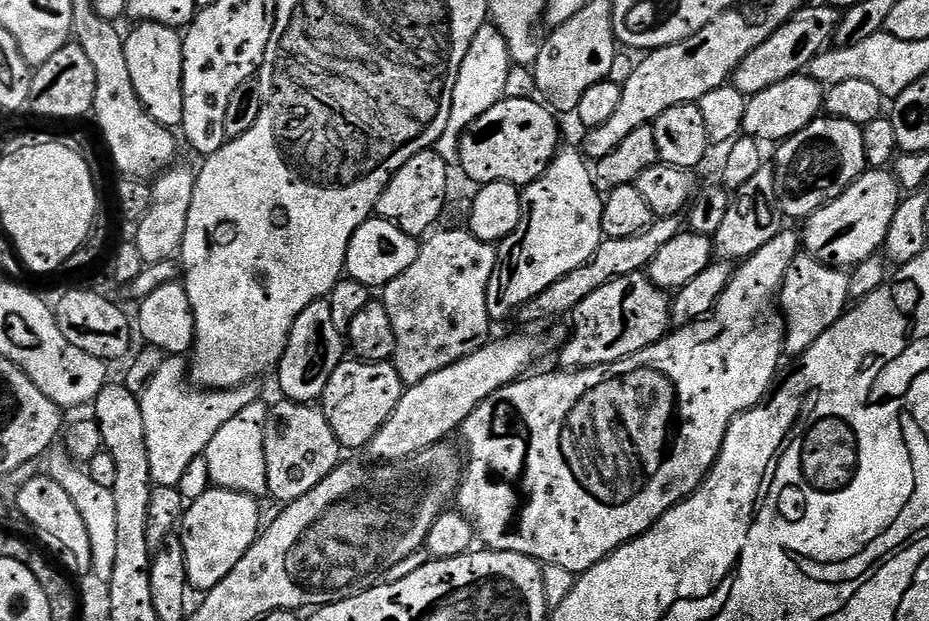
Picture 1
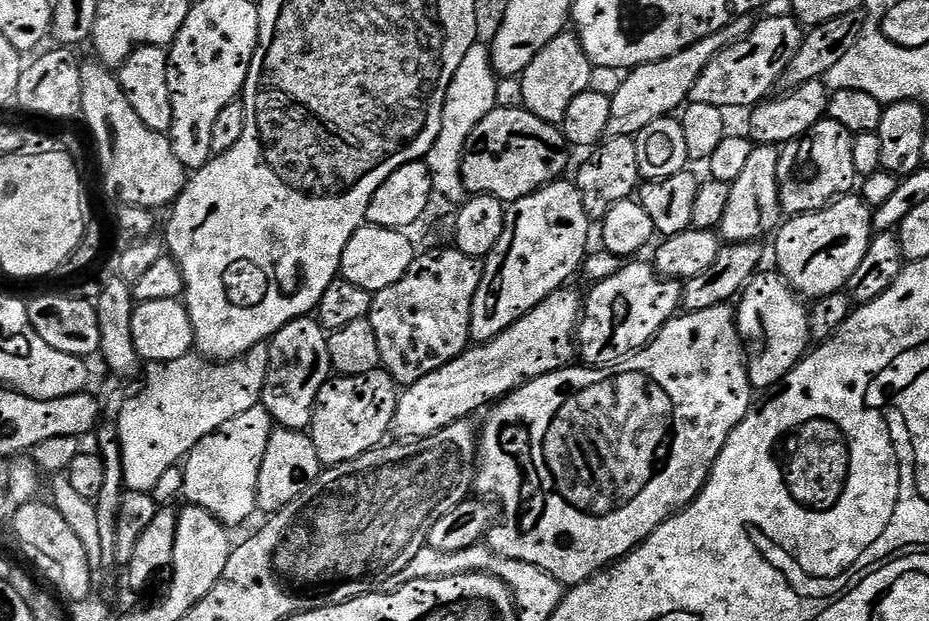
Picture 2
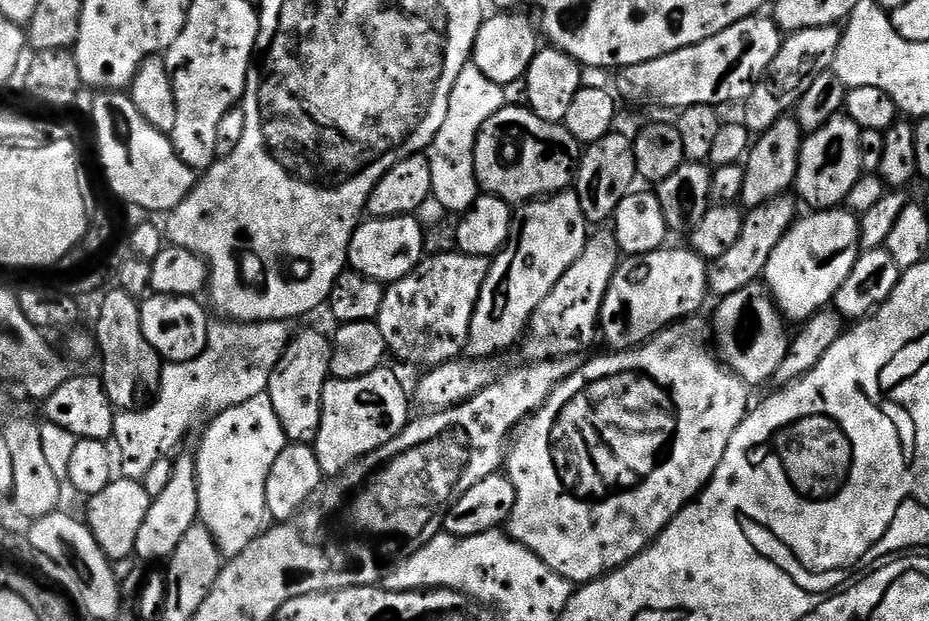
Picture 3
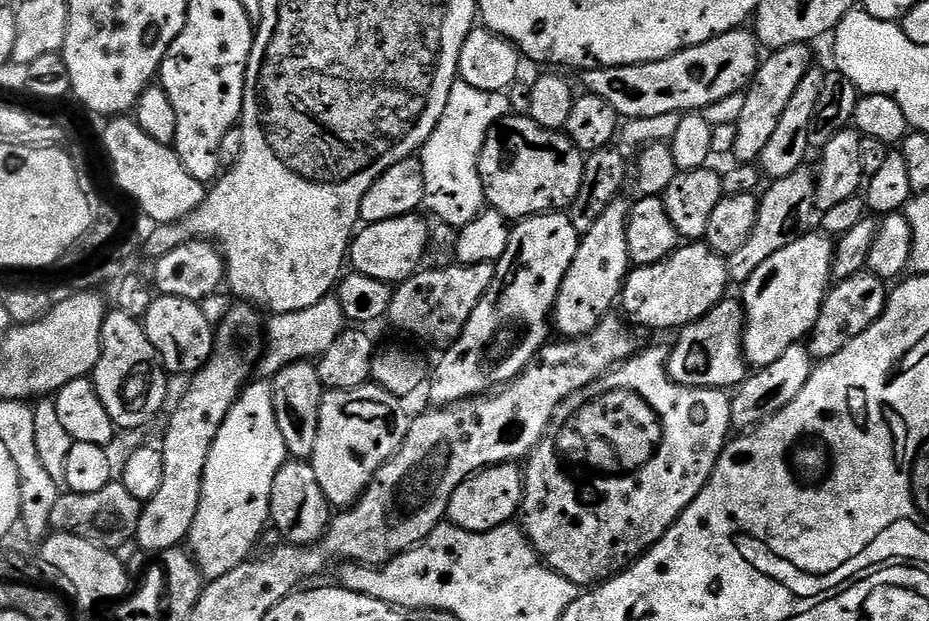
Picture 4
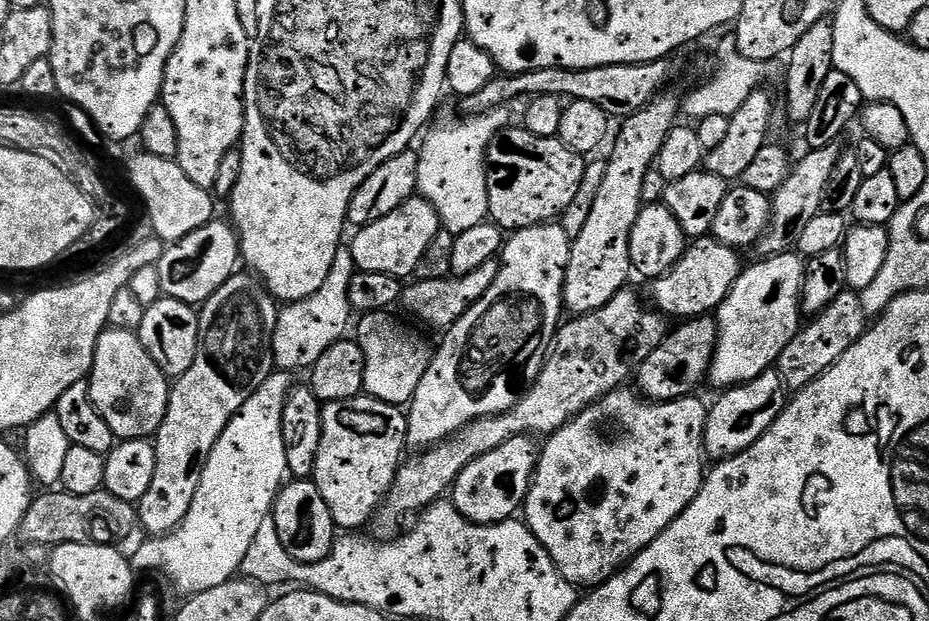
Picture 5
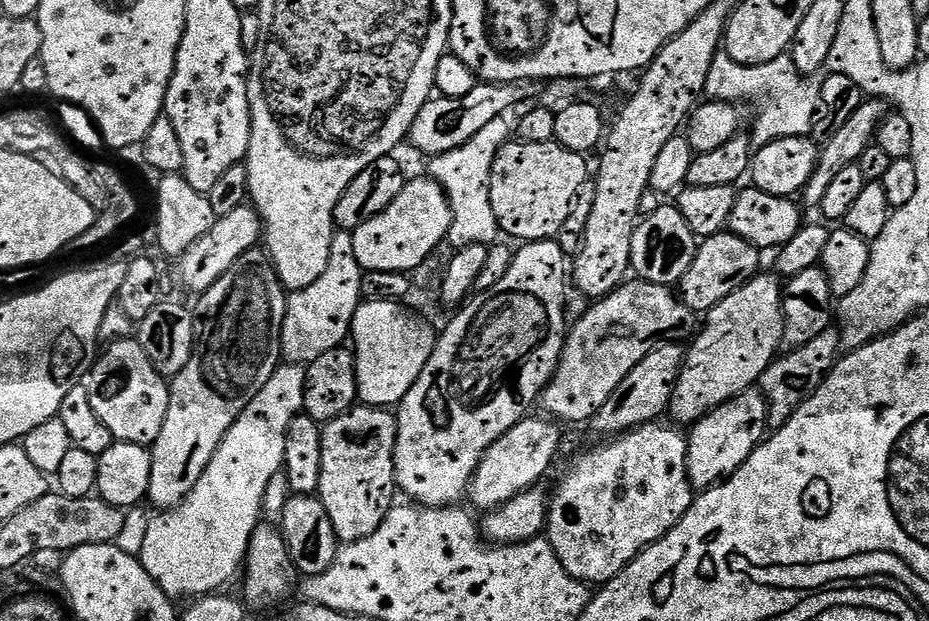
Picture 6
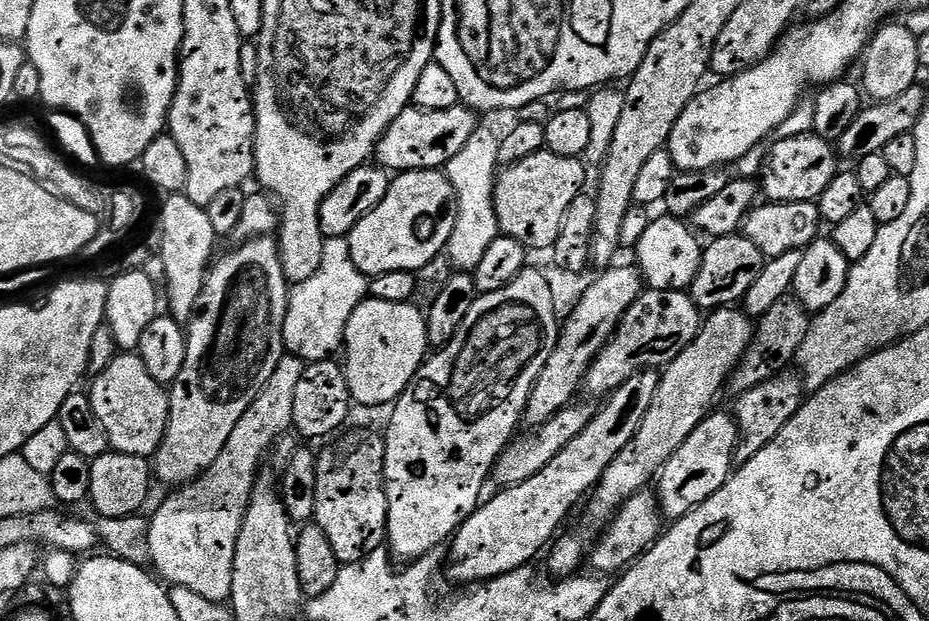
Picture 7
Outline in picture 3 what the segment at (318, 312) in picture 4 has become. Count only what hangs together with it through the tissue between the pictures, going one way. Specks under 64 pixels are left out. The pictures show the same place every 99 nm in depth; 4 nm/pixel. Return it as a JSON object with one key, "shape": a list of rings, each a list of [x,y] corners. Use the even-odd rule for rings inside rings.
{"shape":[[[224,318],[213,319],[208,326],[208,345],[202,354],[198,354],[198,358],[177,364],[165,363],[160,369],[160,386],[151,403],[143,408],[121,411],[115,417],[111,439],[116,442],[118,468],[124,471],[121,472],[123,479],[143,481],[146,470],[150,470],[154,462],[171,457],[177,451],[175,448],[195,426],[199,416],[219,414],[228,408],[242,406],[242,402],[250,402],[250,398],[265,395],[270,374],[274,374],[274,366],[278,366],[286,346],[293,338],[293,329],[288,328],[291,327],[283,320],[259,320],[257,324],[241,324]]]}

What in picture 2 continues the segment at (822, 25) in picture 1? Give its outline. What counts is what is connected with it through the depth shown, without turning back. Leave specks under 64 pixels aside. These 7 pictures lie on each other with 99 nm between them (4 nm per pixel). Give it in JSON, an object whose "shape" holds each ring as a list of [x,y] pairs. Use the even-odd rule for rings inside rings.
{"shape":[[[795,15],[792,16],[772,16],[769,20],[764,20],[761,24],[754,25],[752,33],[749,36],[742,37],[737,44],[729,43],[725,46],[712,59],[708,69],[701,74],[700,80],[696,83],[695,99],[710,100],[713,102],[725,102],[724,100],[729,100],[732,104],[748,104],[747,106],[755,106],[761,103],[771,93],[768,91],[780,84],[782,74],[790,66],[790,62],[794,62],[798,50],[804,45],[806,28],[803,28],[799,24],[801,21]]]}

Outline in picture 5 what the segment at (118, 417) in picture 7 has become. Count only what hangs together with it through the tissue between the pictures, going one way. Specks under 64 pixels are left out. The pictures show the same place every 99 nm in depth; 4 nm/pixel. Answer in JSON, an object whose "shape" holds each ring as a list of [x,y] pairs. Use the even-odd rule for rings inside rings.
{"shape":[[[112,326],[100,335],[88,384],[92,404],[117,441],[155,437],[168,409],[170,380],[135,331]]]}

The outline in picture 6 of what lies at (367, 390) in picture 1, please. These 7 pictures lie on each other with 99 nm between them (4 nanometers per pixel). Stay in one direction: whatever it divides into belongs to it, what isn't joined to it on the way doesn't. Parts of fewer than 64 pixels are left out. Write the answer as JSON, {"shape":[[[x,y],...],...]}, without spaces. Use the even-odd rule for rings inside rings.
{"shape":[[[367,406],[353,407],[351,412],[323,425],[320,434],[320,449],[322,450],[322,474],[320,475],[320,490],[318,499],[328,515],[332,534],[341,545],[353,544],[378,530],[386,518],[386,514],[394,507],[395,496],[398,496],[396,486],[396,418],[391,411]]]}

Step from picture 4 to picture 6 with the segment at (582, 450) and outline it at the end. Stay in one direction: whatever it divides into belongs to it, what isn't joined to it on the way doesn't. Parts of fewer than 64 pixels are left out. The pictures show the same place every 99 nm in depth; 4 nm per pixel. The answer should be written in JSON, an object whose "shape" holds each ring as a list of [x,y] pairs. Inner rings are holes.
{"shape":[[[660,422],[641,424],[639,428],[633,428],[631,432],[625,432],[607,442],[600,442],[597,448],[582,453],[569,466],[568,473],[557,482],[556,493],[553,494],[552,500],[550,496],[550,503],[546,508],[546,539],[552,543],[552,549],[555,550],[558,562],[564,567],[566,574],[570,574],[576,580],[583,580],[589,586],[603,586],[609,580],[613,580],[631,560],[636,559],[652,544],[657,544],[688,513],[688,508],[694,499],[694,489],[688,478],[688,442],[685,433],[679,427],[671,427],[663,428]]]}

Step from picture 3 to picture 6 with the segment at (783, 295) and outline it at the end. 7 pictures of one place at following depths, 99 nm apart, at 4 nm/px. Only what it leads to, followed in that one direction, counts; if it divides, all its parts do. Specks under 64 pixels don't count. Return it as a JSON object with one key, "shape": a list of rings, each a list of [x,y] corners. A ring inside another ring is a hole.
{"shape":[[[758,274],[734,290],[730,298],[722,298],[703,317],[704,329],[695,333],[696,341],[687,349],[684,367],[672,389],[670,412],[677,425],[691,426],[720,404],[745,395],[777,357],[776,347],[781,347],[784,339],[782,284],[775,275],[764,275]]]}

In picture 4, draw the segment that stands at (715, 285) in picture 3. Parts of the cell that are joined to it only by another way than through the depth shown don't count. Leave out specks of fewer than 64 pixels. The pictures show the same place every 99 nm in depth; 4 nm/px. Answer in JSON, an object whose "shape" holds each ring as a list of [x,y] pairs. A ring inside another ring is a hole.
{"shape":[[[802,167],[794,174],[786,174],[786,178],[771,181],[763,189],[764,196],[759,197],[760,209],[758,210],[758,222],[754,222],[754,230],[746,242],[746,246],[738,249],[734,255],[727,257],[728,279],[733,285],[743,286],[770,258],[778,254],[778,250],[786,250],[794,241],[799,240],[813,227],[812,212],[817,211],[816,207],[816,178],[807,167]]]}

